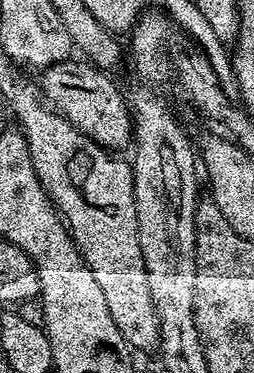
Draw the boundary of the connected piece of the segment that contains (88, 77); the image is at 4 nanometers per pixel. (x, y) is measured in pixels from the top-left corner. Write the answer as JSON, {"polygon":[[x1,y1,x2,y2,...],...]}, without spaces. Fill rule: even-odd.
{"polygon":[[70,58,61,64,53,64,40,73,39,91,45,103,71,126,75,126,87,138,94,140,100,148,110,150,128,149,133,135,133,118,126,93,117,89,112,75,81,58],[77,59,77,60,76,60],[129,144,129,145,128,145]]}

